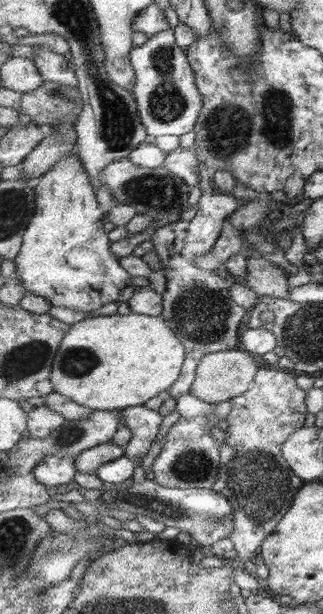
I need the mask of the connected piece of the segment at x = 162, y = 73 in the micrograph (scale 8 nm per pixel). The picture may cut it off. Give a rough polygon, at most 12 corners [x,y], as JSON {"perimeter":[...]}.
{"perimeter":[[174,29],[132,50],[148,134],[188,134],[204,105]]}

